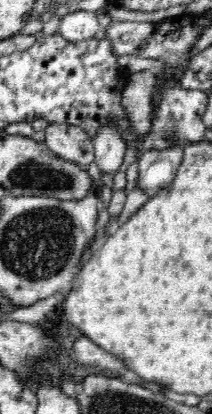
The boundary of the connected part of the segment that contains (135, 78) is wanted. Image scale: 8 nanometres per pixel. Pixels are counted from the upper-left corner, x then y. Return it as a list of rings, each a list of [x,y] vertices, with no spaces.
[[[148,70],[130,75],[128,84],[122,89],[121,105],[125,108],[129,131],[138,137],[151,133],[151,97],[157,80],[150,78]]]

